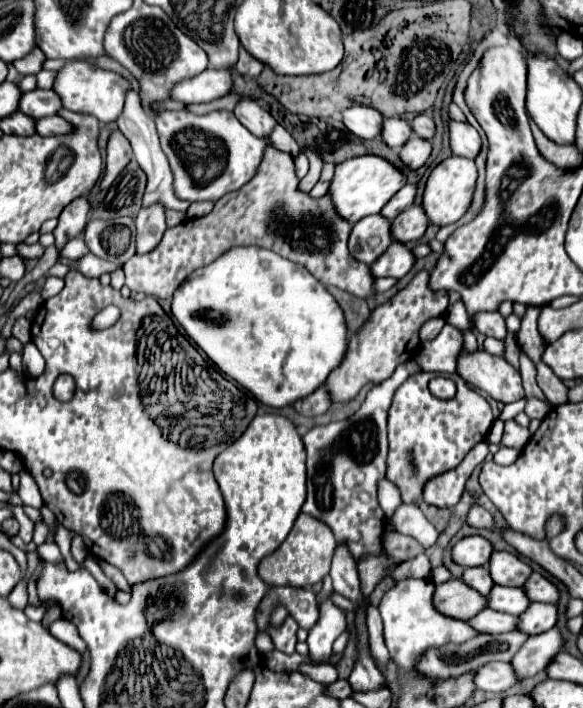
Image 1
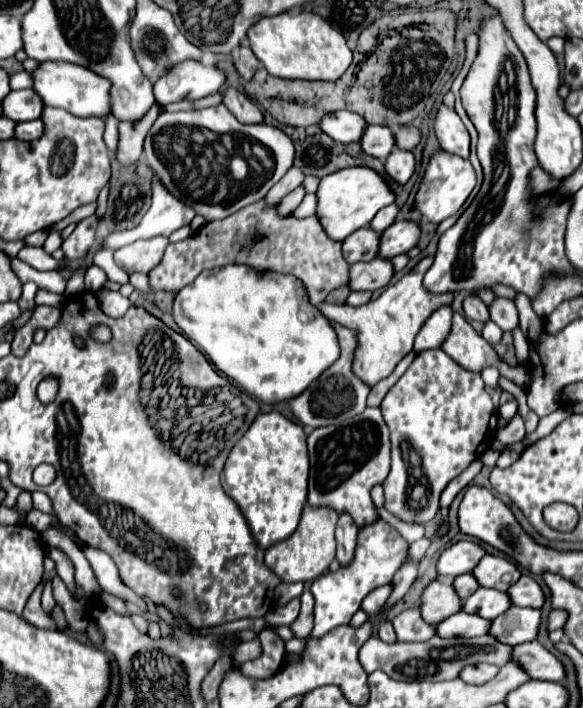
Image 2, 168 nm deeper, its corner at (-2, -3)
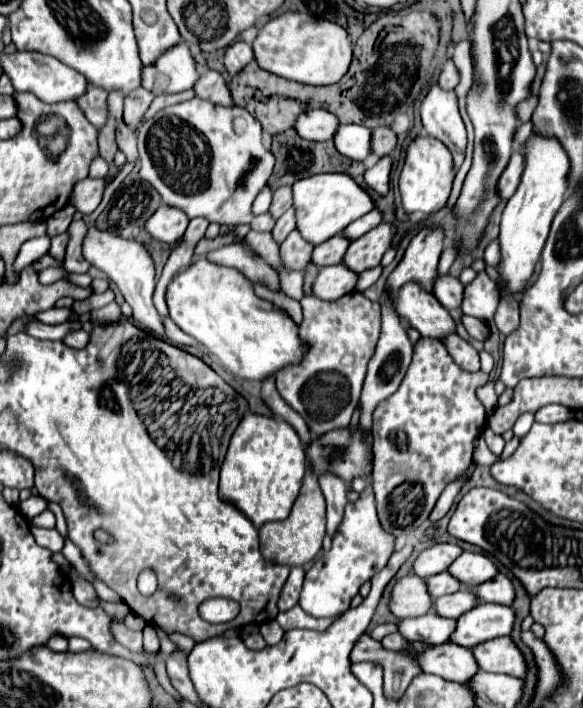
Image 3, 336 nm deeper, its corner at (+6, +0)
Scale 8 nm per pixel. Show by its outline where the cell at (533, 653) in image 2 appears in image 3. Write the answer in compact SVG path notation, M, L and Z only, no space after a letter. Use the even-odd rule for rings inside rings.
M509 636L481 642L479 646L473 646L471 652L473 652L473 658L475 658L479 670L507 674L507 676L515 676L515 678L523 678L527 672L525 658Z

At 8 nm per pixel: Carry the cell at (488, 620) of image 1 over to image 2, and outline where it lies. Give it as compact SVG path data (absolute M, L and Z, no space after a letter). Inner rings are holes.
M455 613L437 625L439 637L481 637L491 631L491 621L473 613Z

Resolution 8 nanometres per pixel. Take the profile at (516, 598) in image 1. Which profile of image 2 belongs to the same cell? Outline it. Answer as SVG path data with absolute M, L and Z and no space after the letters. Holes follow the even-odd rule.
M485 587L477 589L469 599L463 601L463 611L475 613L485 619L499 617L509 607L511 607L511 599L507 597L507 593L497 589L485 589Z

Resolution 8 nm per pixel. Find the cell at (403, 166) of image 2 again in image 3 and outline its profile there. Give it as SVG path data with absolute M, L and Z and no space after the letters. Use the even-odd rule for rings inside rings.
M381 158L373 168L365 172L365 182L369 188L373 188L377 194L385 196L389 190L389 172L391 172L391 158Z

